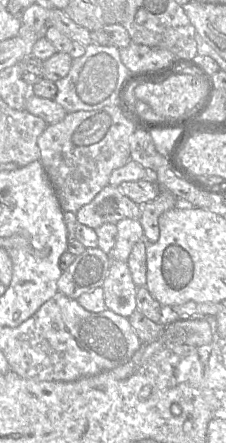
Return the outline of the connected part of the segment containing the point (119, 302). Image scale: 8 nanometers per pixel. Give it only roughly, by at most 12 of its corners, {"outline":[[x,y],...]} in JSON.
{"outline":[[111,260],[102,288],[106,309],[126,318],[138,287],[127,262]]}

